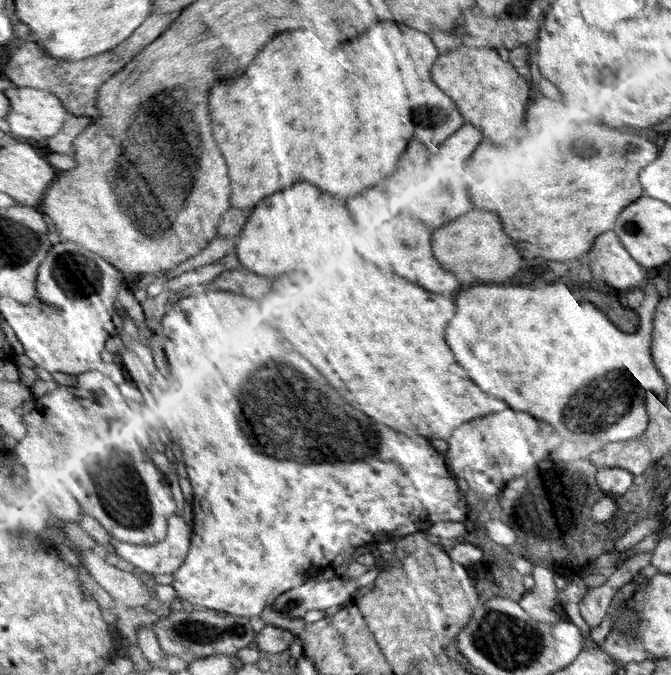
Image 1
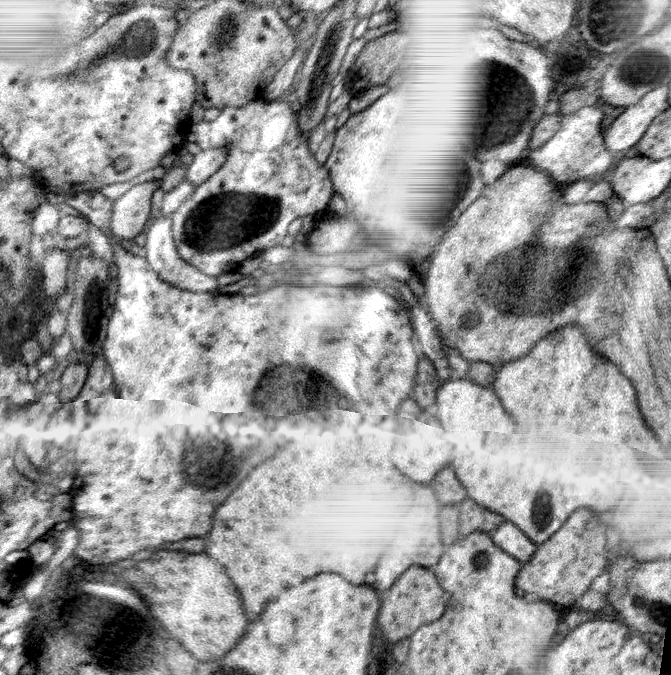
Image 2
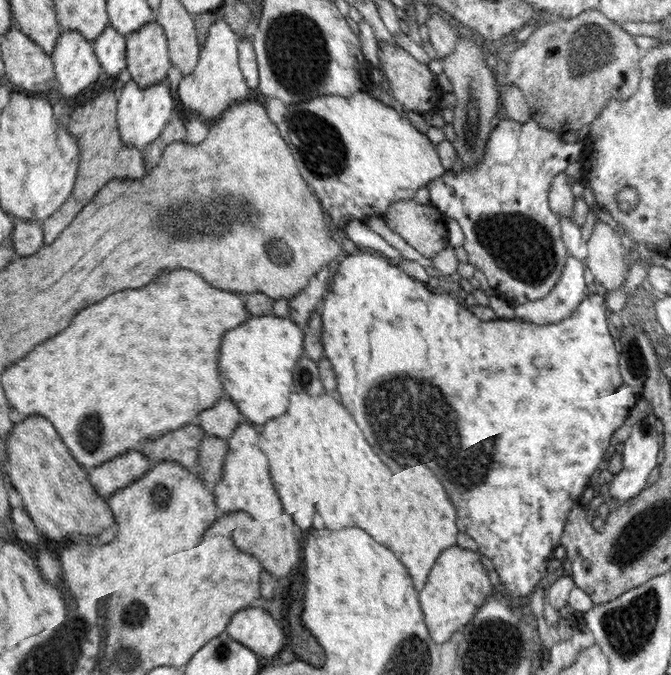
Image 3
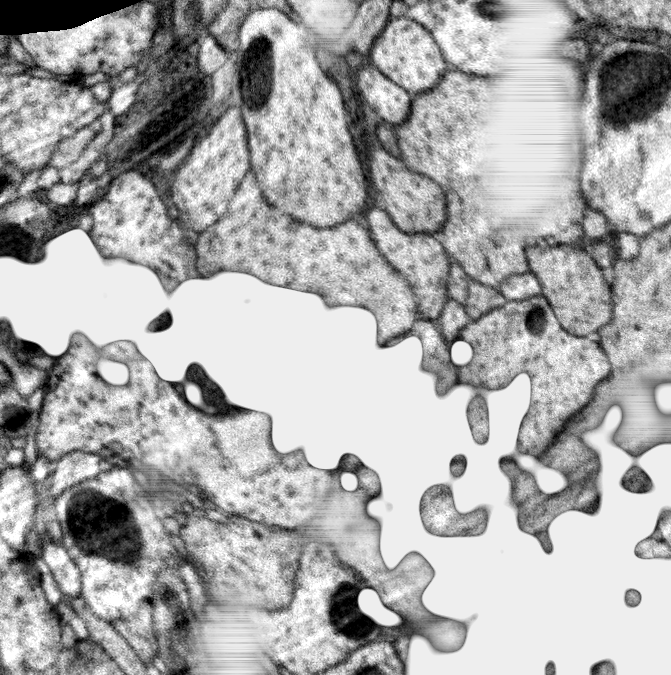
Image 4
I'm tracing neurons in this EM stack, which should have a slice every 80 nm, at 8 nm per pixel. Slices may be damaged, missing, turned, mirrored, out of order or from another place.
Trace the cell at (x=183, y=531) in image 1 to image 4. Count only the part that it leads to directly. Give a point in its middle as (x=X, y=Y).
(x=72, y=468)

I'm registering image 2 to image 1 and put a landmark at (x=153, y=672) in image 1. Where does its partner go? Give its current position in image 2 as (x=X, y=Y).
(x=52, y=224)

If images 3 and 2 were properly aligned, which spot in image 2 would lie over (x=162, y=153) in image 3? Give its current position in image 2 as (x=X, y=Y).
(x=602, y=213)

